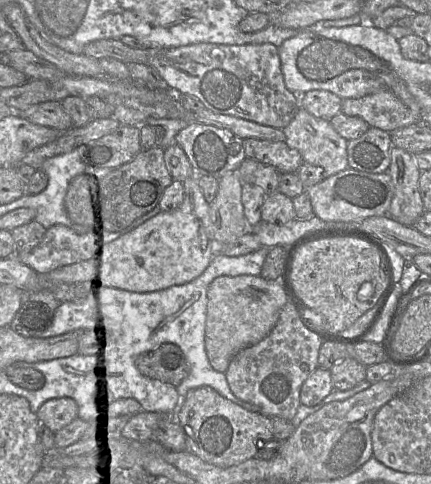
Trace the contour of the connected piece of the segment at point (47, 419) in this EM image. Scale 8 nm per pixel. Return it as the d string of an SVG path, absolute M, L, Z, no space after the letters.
M54 398L44 402L35 414L42 425L55 433L76 418L76 409L72 399Z

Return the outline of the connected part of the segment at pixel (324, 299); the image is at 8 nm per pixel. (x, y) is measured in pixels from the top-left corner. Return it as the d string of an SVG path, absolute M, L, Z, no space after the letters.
M330 238L309 242L295 254L290 280L299 300L325 319L330 333L345 331L380 300L386 285L378 249L358 238Z

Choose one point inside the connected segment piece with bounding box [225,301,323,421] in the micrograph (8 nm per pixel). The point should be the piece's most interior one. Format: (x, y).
(270, 374)

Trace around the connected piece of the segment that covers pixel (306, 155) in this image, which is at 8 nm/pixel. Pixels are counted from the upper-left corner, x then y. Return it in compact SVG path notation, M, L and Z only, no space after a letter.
M300 107L294 119L283 129L287 145L297 150L304 163L323 168L323 179L348 168L347 143L331 125L330 121L318 118Z

